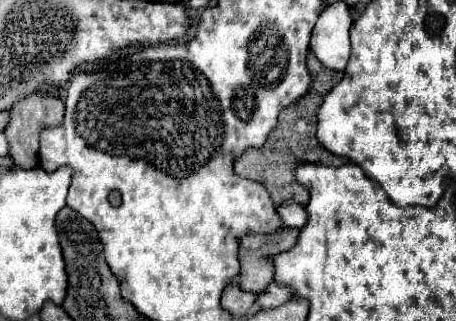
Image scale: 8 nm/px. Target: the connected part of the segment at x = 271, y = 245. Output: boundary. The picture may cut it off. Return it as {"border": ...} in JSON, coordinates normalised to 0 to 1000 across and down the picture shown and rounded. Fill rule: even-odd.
{"border":[[[614,713],[596,732],[544,726],[526,745],[526,857],[522,888],[531,907],[579,907],[596,875],[601,838],[592,832],[588,801],[601,788],[632,782],[654,738],[654,713]]]}

